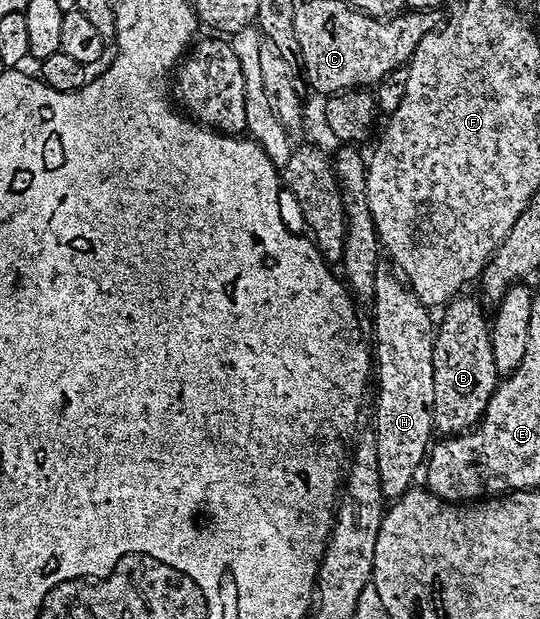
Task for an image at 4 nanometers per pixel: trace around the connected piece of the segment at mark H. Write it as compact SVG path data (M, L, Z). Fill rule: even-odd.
M380 267L376 271L373 309L372 373L376 385L378 381L378 399L374 405L372 432L376 443L382 496L397 499L409 493L415 484L414 476L417 473L419 476L432 445L430 436L435 436L436 433L436 383L432 367L436 325L433 320L430 322L431 310L386 267Z

